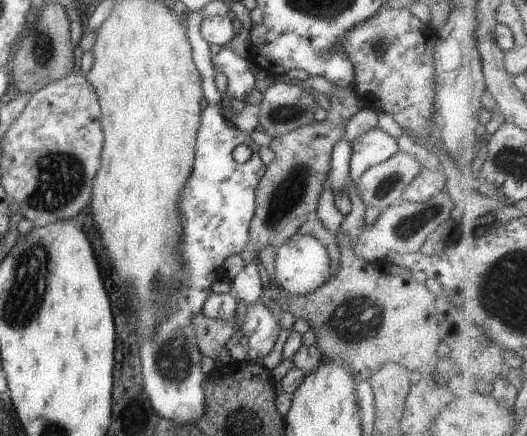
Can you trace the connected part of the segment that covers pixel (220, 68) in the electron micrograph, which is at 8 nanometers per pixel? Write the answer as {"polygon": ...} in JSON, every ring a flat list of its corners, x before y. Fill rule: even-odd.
{"polygon":[[223,46,211,57,211,63,216,73,221,72,227,81,225,96,243,101,254,88,254,76,249,71,249,61,239,58,228,47]]}

